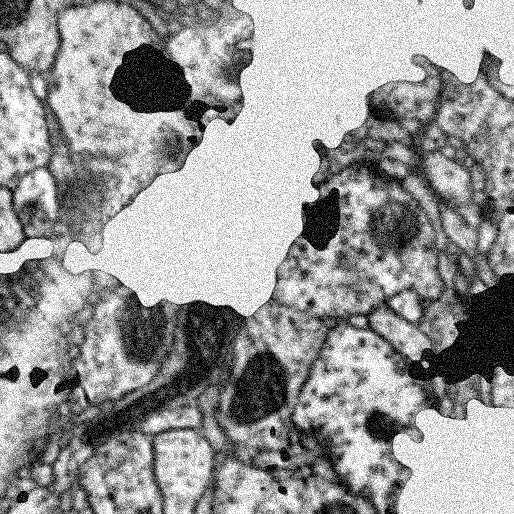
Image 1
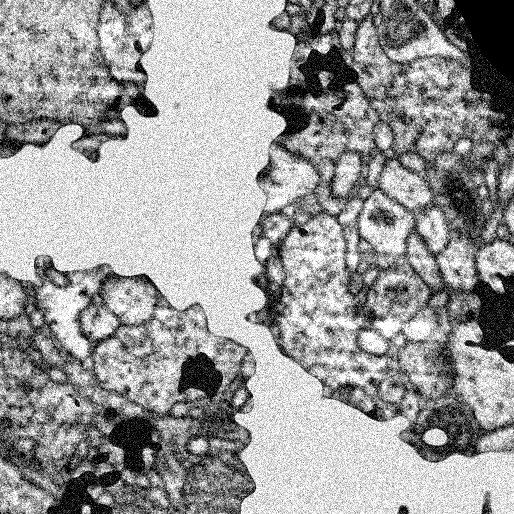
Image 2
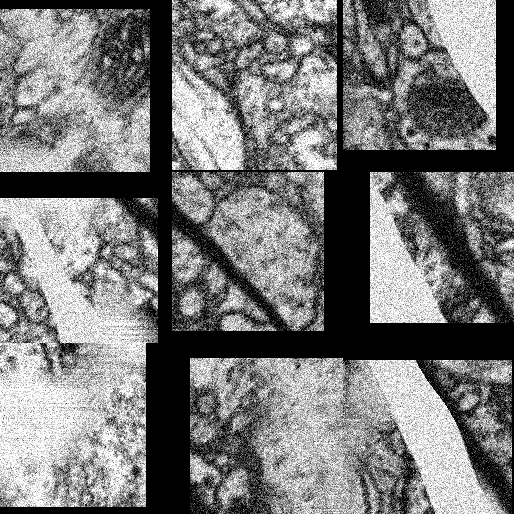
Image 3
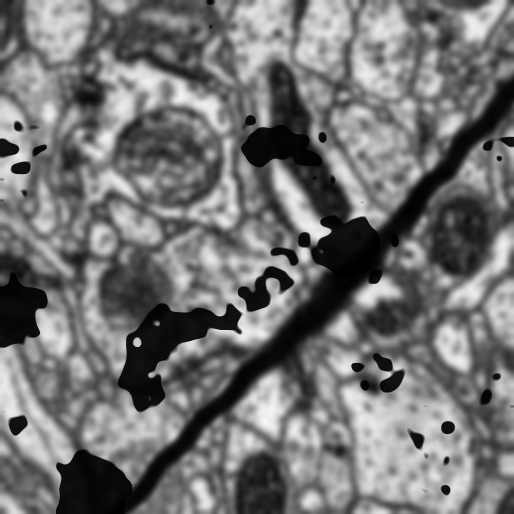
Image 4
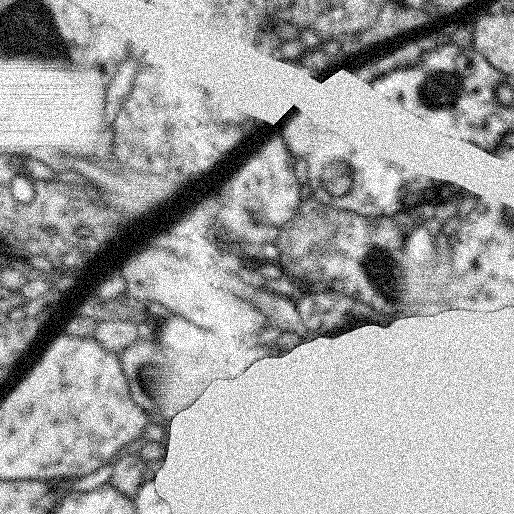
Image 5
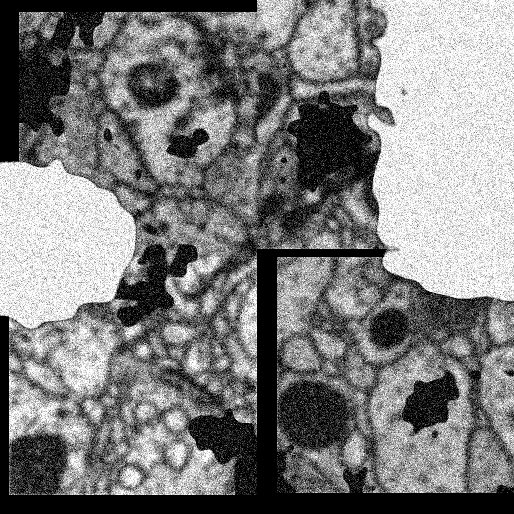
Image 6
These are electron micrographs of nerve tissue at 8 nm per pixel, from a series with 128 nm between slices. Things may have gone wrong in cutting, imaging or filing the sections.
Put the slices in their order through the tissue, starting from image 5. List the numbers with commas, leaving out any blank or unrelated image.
5, 6, 1, 3, 4, 2

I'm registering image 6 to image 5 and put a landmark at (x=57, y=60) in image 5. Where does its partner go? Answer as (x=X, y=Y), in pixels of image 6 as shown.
(x=38, y=449)

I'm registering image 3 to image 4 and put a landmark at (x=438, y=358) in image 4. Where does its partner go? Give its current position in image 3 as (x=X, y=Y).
(x=288, y=190)

